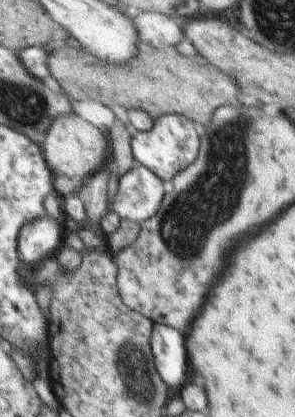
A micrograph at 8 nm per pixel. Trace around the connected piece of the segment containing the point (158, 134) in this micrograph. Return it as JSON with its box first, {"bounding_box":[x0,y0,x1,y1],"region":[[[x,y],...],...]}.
{"bounding_box":[131,114,202,185],"region":[[[164,114],[155,119],[154,127],[150,131],[135,131],[131,141],[134,157],[169,185],[183,169],[191,166],[199,158],[202,143],[200,132],[198,123],[187,115]]]}

